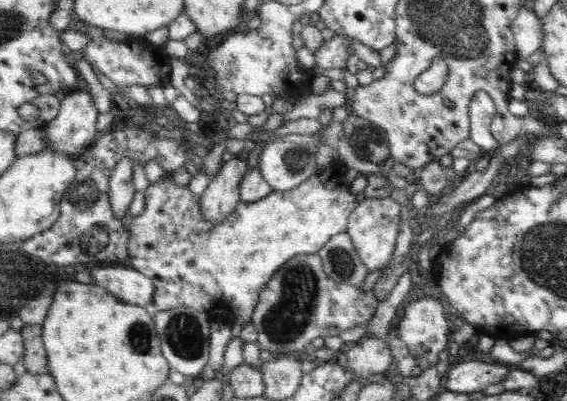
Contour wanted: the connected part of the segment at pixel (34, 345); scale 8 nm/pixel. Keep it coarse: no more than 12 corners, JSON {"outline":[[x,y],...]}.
{"outline":[[25,324],[27,373],[49,374],[44,328]]}

